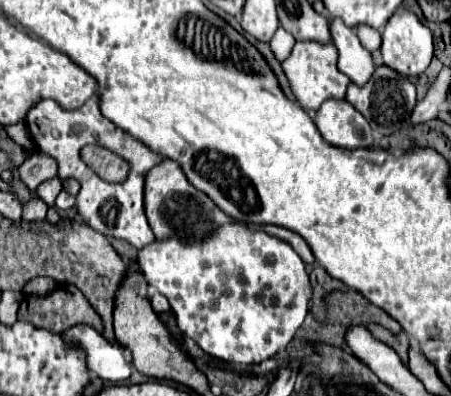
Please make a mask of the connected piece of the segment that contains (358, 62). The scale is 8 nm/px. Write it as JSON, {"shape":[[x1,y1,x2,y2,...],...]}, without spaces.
{"shape":[[331,21,331,35,333,35,333,45,339,51,339,71,345,73,355,85,363,87,375,73,377,63,371,57,371,51,367,51,357,35,343,23]]}

